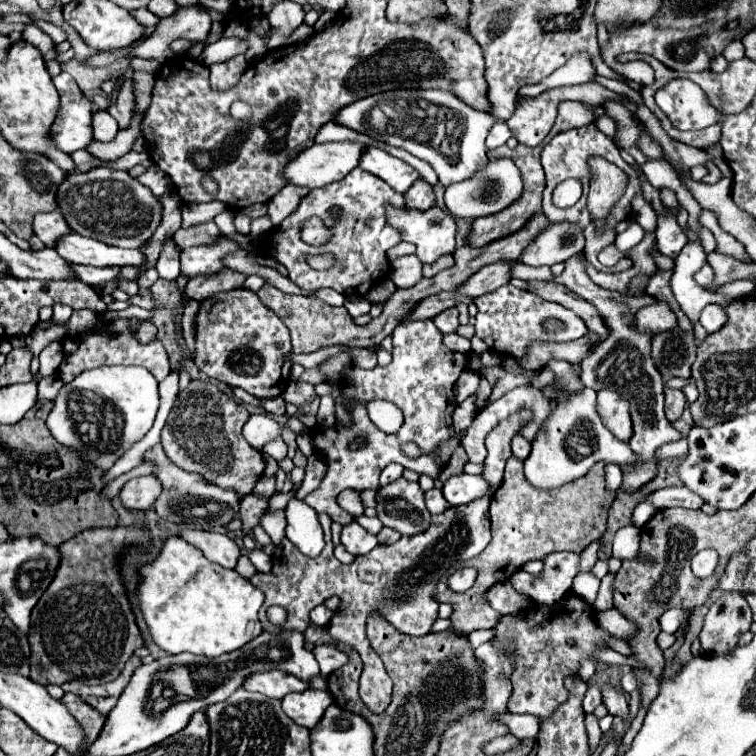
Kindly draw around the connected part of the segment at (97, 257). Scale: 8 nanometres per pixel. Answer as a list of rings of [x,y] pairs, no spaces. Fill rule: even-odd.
[[[69,233],[69,237],[57,243],[57,253],[71,263],[91,265],[91,267],[127,267],[143,263],[143,253],[137,249],[121,249],[109,247],[105,243],[97,243],[95,239],[85,239],[83,235]]]

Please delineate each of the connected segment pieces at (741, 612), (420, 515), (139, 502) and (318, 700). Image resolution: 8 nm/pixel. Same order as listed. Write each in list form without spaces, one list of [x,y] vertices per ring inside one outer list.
[[[739,591],[723,593],[705,615],[705,623],[701,629],[701,647],[707,655],[729,655],[741,633],[749,631],[751,607],[745,601],[745,595]]]
[[[397,479],[387,487],[381,487],[377,493],[377,513],[383,525],[397,529],[401,535],[417,535],[427,531],[427,527],[431,525],[431,513],[425,507],[425,499],[423,499],[423,491],[419,487],[419,483],[411,483],[407,479]]]
[[[147,475],[127,481],[121,487],[119,501],[129,511],[147,511],[159,493],[161,493],[161,485],[151,475]]]
[[[315,689],[293,693],[281,699],[287,717],[291,717],[297,725],[307,729],[313,729],[321,721],[321,715],[325,713],[325,707],[329,707],[331,701],[333,701],[331,693],[315,691]]]

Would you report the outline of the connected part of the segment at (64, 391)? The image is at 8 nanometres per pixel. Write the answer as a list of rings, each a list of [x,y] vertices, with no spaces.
[[[125,365],[97,367],[83,371],[73,383],[61,387],[55,399],[55,407],[47,417],[47,427],[53,431],[53,437],[59,443],[65,443],[67,447],[75,447],[81,455],[91,459],[93,465],[107,471],[133,443],[145,437],[145,433],[151,429],[155,421],[157,409],[159,409],[157,379],[145,367],[125,367]]]

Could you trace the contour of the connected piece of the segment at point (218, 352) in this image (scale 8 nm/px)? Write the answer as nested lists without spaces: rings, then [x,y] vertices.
[[[231,289],[217,293],[209,299],[203,299],[199,303],[199,313],[195,317],[195,365],[207,377],[227,383],[231,387],[241,387],[259,399],[279,397],[285,391],[291,375],[293,363],[285,359],[285,355],[289,353],[291,353],[289,329],[273,309],[261,303],[257,293],[249,289]]]

